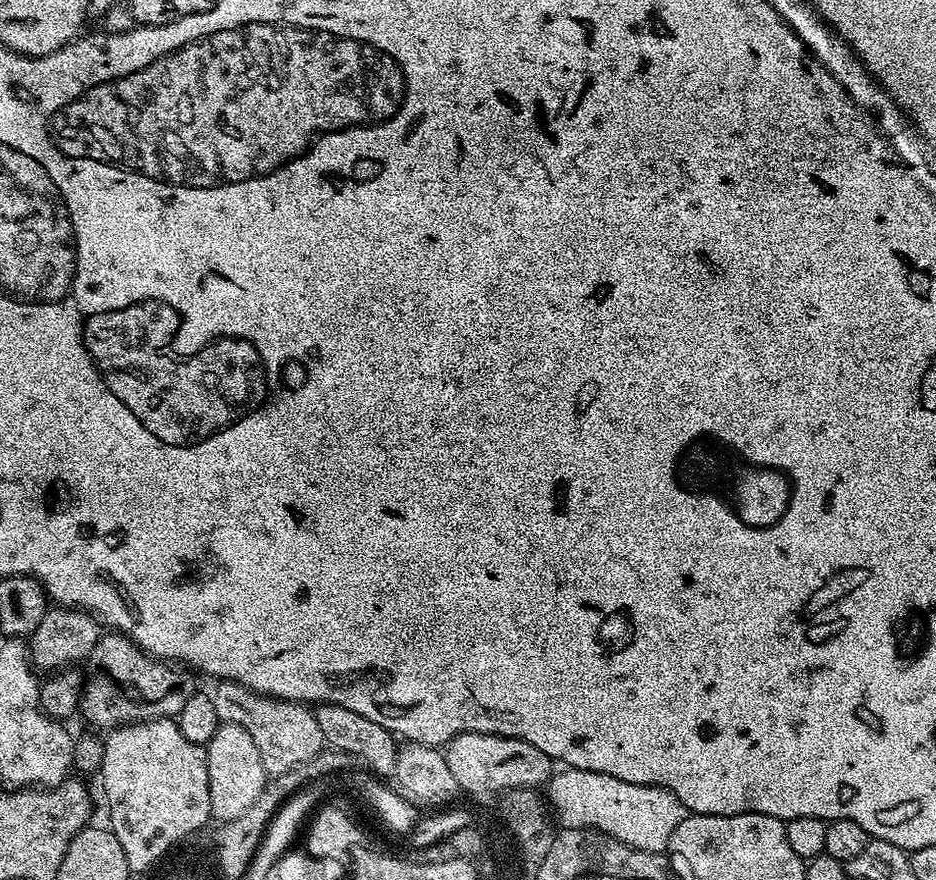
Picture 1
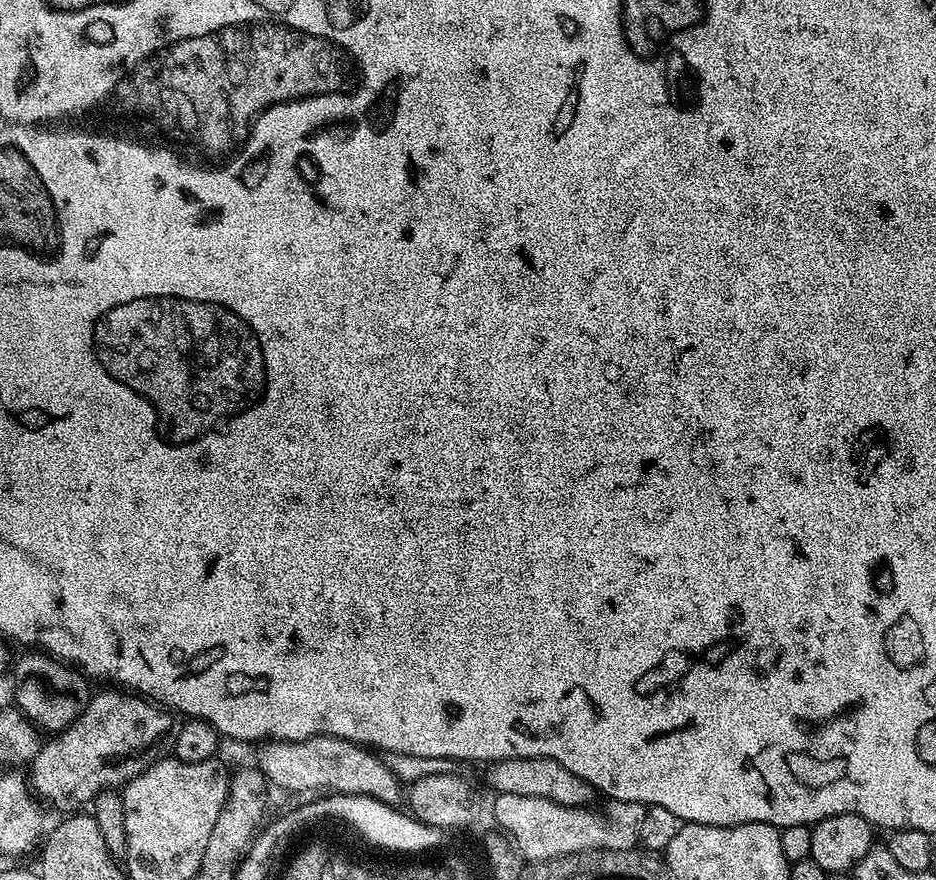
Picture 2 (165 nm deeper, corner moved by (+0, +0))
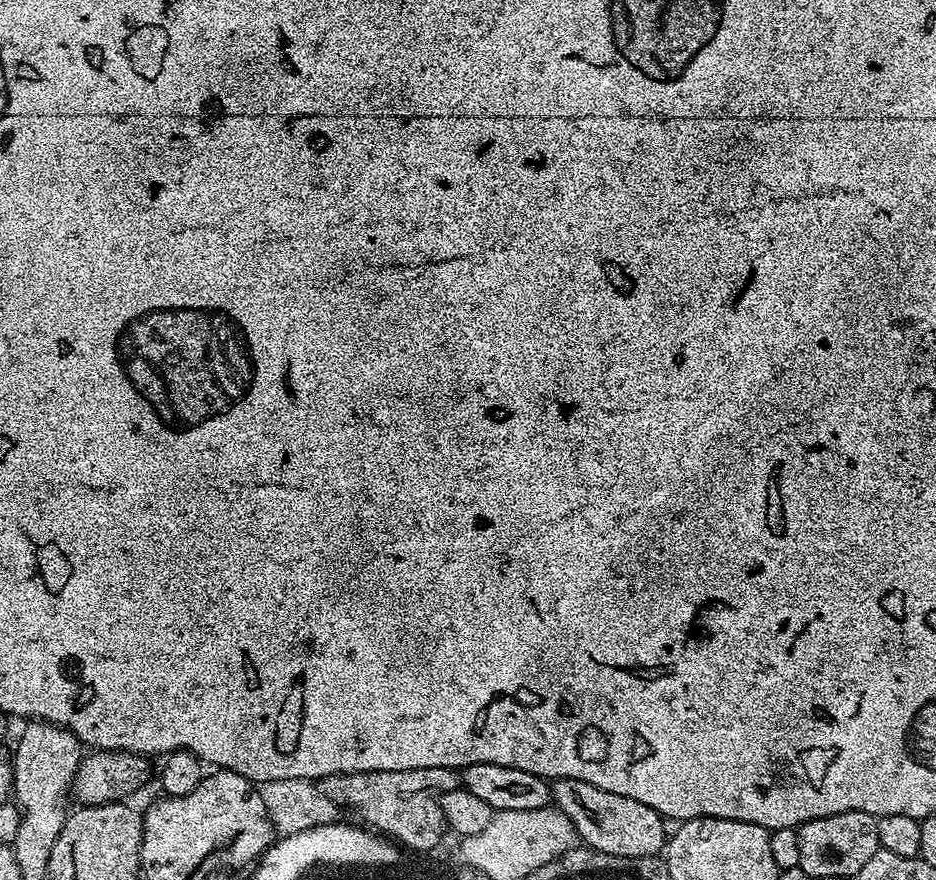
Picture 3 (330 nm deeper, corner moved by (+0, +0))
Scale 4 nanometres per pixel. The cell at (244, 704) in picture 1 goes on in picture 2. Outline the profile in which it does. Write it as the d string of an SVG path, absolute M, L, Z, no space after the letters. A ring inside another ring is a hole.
M315 736L309 740L270 740L259 745L260 753L254 760L265 781L276 788L285 788L288 792L312 792L315 788L324 788L325 793L342 796L369 796L383 804L399 805L402 785L400 779L388 769L387 763L365 745L355 744L333 736Z

